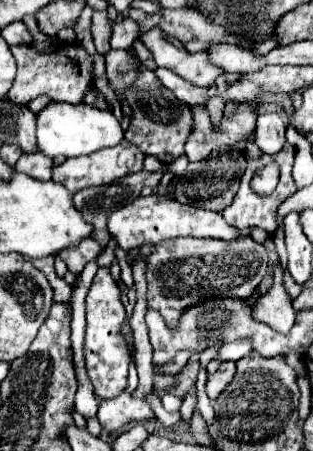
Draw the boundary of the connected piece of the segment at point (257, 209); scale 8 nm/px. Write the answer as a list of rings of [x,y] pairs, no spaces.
[[[285,144],[277,154],[273,154],[273,156],[265,156],[265,154],[263,154],[263,156],[257,160],[257,166],[263,166],[263,164],[269,164],[269,162],[277,162],[277,164],[281,166],[281,180],[279,180],[277,188],[275,188],[271,194],[267,194],[267,196],[261,196],[261,194],[257,194],[257,192],[251,190],[251,186],[249,186],[249,182],[251,182],[251,166],[255,166],[255,162],[253,162],[253,164],[247,162],[247,170],[245,170],[245,174],[241,176],[241,188],[239,188],[233,204],[229,204],[229,206],[223,210],[223,218],[225,218],[231,226],[235,226],[235,228],[239,228],[239,230],[257,226],[257,228],[267,230],[269,234],[275,234],[275,230],[277,230],[277,218],[275,218],[277,208],[281,206],[281,202],[283,202],[285,198],[293,196],[295,190],[297,190],[297,188],[295,188],[295,182],[293,182],[293,178],[291,178],[293,156],[295,156],[295,146]]]

